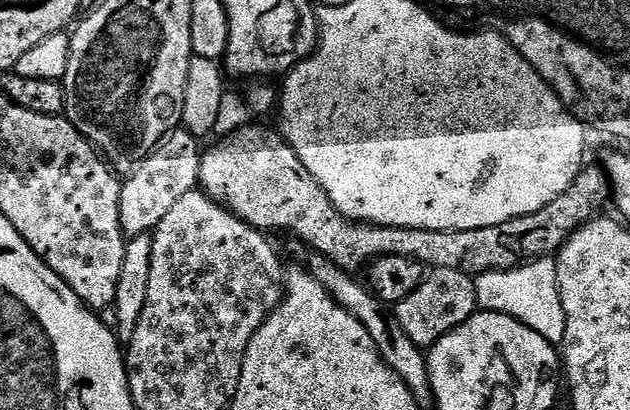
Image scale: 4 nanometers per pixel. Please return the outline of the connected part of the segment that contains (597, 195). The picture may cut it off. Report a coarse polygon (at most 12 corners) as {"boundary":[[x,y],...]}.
{"boundary":[[268,127],[200,156],[205,195],[349,273],[382,257],[470,276],[555,256],[610,199],[585,165],[486,229],[346,218]]}

